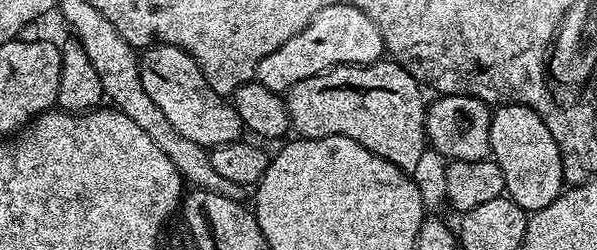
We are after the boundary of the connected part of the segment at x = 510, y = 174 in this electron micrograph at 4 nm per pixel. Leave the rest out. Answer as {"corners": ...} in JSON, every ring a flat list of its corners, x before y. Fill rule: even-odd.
{"corners":[[500,105,492,112,491,157,505,175,505,193,528,214,549,207,565,188,559,143,549,135,543,118,524,105]]}

